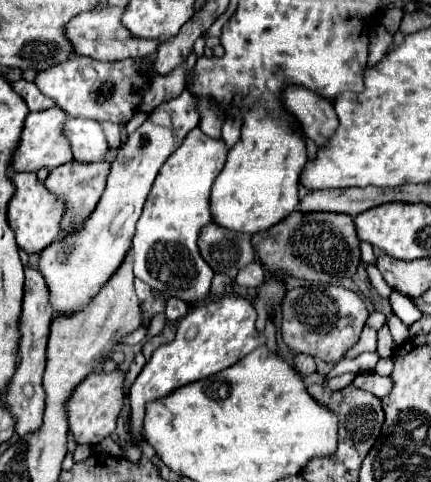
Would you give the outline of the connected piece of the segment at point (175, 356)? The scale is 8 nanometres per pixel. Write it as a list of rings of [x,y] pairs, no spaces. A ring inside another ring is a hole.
[[[223,295],[211,303],[193,307],[177,325],[177,335],[173,341],[161,345],[155,349],[153,357],[147,361],[139,377],[135,379],[131,393],[129,393],[129,433],[133,439],[141,439],[141,427],[145,417],[145,405],[149,401],[161,399],[175,391],[177,387],[183,387],[187,383],[199,381],[207,375],[215,375],[231,365],[235,365],[241,357],[257,349],[259,345],[265,345],[269,351],[277,353],[277,327],[275,319],[269,317],[265,331],[257,331],[255,327],[257,311],[251,303],[251,299],[243,295]]]

